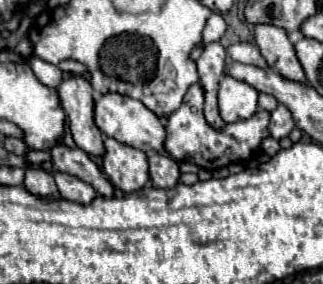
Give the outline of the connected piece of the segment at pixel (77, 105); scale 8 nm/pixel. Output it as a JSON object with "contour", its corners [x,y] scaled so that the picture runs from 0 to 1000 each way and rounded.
{"contour":[[[235,264],[198,278],[180,299],[180,327],[235,511],[279,546],[322,546],[316,461],[291,433],[285,299],[260,271]]]}

